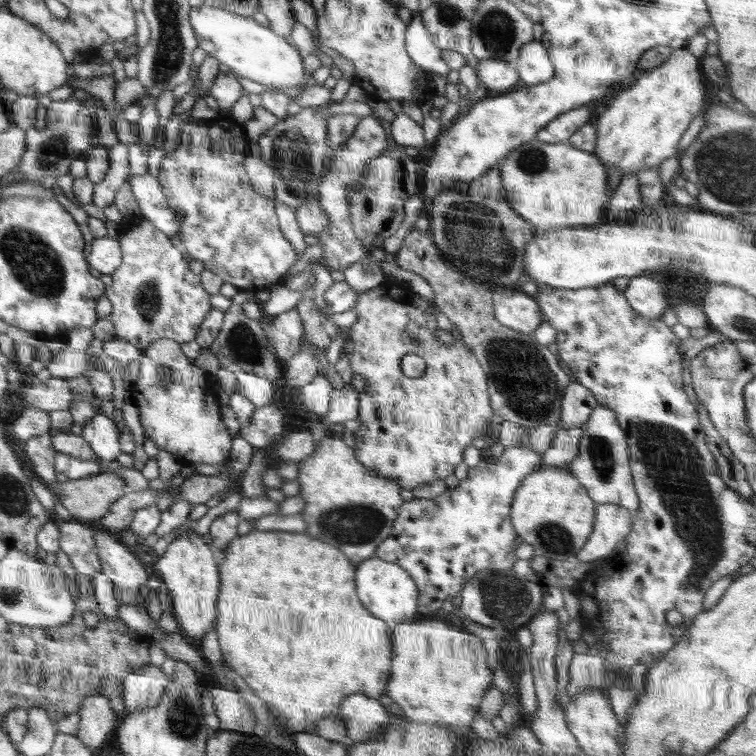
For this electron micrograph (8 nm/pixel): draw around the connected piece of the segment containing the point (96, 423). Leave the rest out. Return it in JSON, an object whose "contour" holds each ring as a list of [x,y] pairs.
{"contour":[[[98,410],[92,421],[83,426],[81,438],[90,445],[97,458],[101,458],[103,465],[115,460],[121,453],[118,431],[114,420],[110,420]]]}

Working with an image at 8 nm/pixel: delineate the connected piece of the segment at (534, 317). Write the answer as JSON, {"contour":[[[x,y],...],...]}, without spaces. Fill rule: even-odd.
{"contour":[[[517,287],[494,289],[493,307],[496,320],[515,331],[532,334],[544,322],[539,304]]]}

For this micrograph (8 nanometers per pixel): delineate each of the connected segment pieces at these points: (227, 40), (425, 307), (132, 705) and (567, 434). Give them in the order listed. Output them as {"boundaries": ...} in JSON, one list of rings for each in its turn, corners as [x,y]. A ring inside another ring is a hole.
{"boundaries":[[[[203,4],[191,8],[190,27],[197,36],[199,47],[218,62],[226,64],[236,76],[280,90],[296,86],[307,88],[314,83],[313,72],[305,72],[299,50],[252,17],[238,16],[218,6]]],[[[388,281],[359,293],[352,308],[358,313],[358,320],[350,328],[354,350],[346,356],[353,374],[362,375],[366,383],[364,392],[358,396],[357,420],[361,426],[354,432],[356,443],[352,448],[367,470],[393,480],[407,491],[454,474],[456,465],[463,461],[464,449],[472,445],[474,438],[490,437],[492,423],[497,419],[490,404],[489,381],[482,366],[463,343],[455,326],[452,333],[437,327],[434,310],[438,308],[433,306],[409,286]],[[408,354],[424,358],[426,371],[420,378],[408,378],[402,373],[402,357]]],[[[152,664],[131,671],[123,680],[123,699],[128,714],[157,705],[168,681],[163,669]]],[[[586,424],[582,427],[558,430],[552,438],[550,448],[541,454],[543,466],[568,468],[569,464],[578,456],[579,440],[584,437]]]]}

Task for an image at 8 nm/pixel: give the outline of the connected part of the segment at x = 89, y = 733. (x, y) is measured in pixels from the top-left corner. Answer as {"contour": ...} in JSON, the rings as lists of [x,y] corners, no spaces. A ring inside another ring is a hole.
{"contour":[[[94,693],[85,696],[78,713],[80,722],[75,735],[90,752],[98,754],[106,736],[117,726],[112,707],[103,694]]]}

